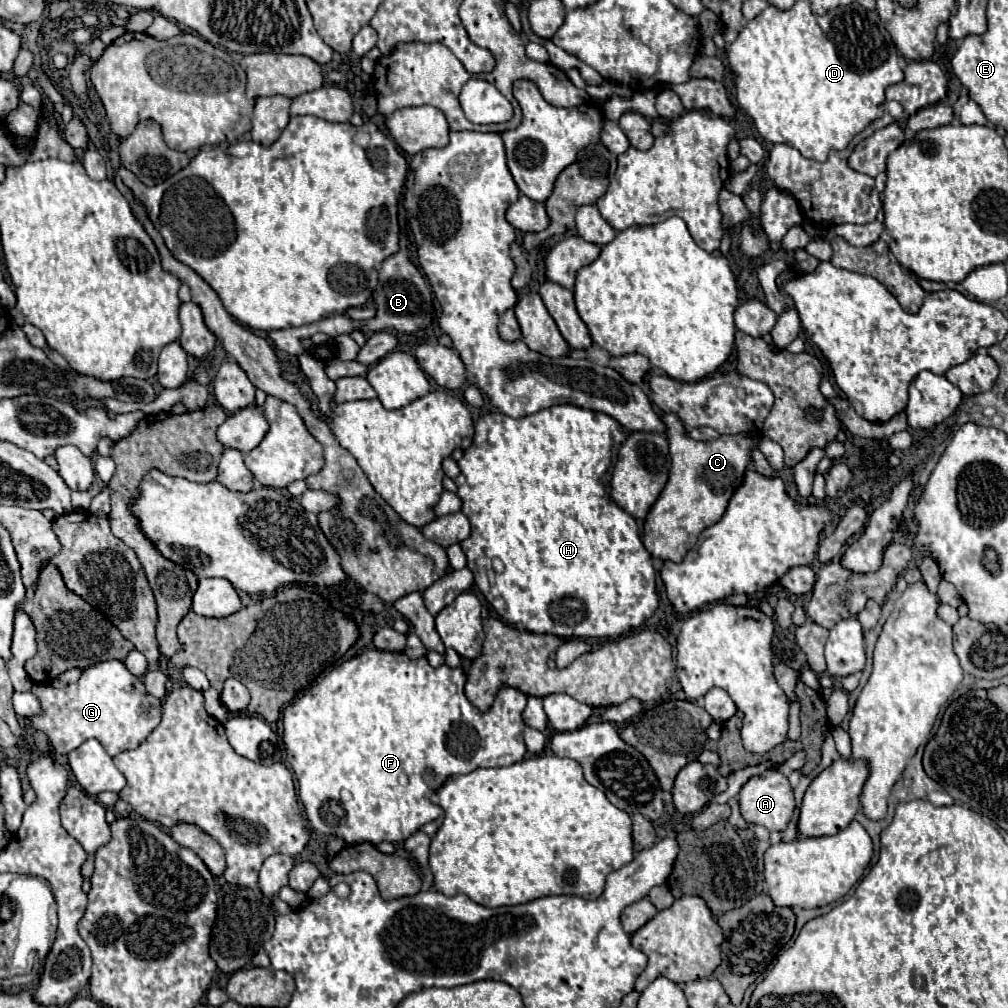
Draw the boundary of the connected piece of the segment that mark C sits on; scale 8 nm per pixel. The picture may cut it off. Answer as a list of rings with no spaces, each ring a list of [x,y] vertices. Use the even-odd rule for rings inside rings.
[[[667,413],[663,423],[667,425],[671,475],[645,519],[643,545],[653,557],[681,563],[697,543],[699,533],[723,517],[733,491],[741,485],[745,469],[751,463],[749,453],[757,449],[757,437],[739,433],[721,435],[715,441],[695,441],[685,435],[685,427],[675,413]]]

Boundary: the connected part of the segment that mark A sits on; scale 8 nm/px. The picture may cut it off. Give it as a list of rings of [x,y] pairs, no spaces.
[[[769,769],[763,775],[751,777],[739,791],[739,807],[741,807],[741,815],[747,823],[753,825],[763,825],[769,831],[783,831],[787,827],[787,823],[793,817],[795,811],[795,799],[793,799],[793,789],[787,781],[787,777],[777,771],[777,769]]]

